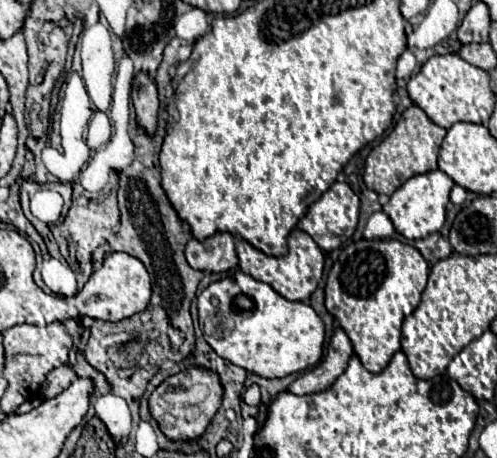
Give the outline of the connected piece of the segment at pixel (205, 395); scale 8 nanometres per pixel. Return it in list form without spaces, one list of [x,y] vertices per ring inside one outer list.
[[[189,366],[183,372],[177,372],[165,378],[149,396],[149,412],[159,424],[161,432],[173,442],[195,442],[205,436],[213,416],[221,408],[223,384],[215,370],[201,366]]]

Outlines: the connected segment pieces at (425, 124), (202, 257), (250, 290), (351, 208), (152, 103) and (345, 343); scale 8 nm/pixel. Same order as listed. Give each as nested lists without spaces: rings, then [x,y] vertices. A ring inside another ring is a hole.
[[[409,106],[401,114],[395,128],[387,134],[387,138],[369,152],[367,162],[365,162],[365,172],[363,172],[363,180],[367,188],[375,190],[377,194],[391,196],[403,182],[407,182],[415,174],[425,174],[425,172],[435,170],[439,148],[445,134],[447,130],[433,124],[419,106]]]
[[[215,234],[203,242],[191,238],[185,248],[185,258],[191,268],[209,274],[221,274],[239,264],[235,238],[231,234]]]
[[[233,272],[231,276],[209,284],[199,296],[199,324],[203,328],[203,338],[207,344],[225,360],[233,362],[247,372],[253,372],[263,378],[283,378],[301,370],[315,366],[323,356],[323,322],[315,310],[303,302],[291,302],[279,296],[269,284],[259,282],[243,272]]]
[[[335,182],[323,196],[321,200],[317,200],[315,204],[309,206],[309,212],[305,214],[305,218],[297,224],[299,230],[307,232],[321,250],[331,252],[335,248],[339,248],[345,240],[349,240],[357,228],[357,220],[359,220],[359,198],[357,194],[341,182]]]
[[[137,72],[133,80],[133,106],[137,112],[137,122],[147,130],[147,134],[153,134],[157,128],[157,110],[159,110],[159,98],[157,98],[157,84],[147,72]]]
[[[337,328],[333,338],[331,338],[331,344],[327,348],[325,358],[313,370],[307,370],[305,374],[301,374],[287,388],[287,392],[291,392],[291,394],[313,394],[313,392],[323,392],[323,390],[331,388],[333,382],[345,372],[351,354],[353,354],[351,340],[347,338],[347,334],[341,328]]]

